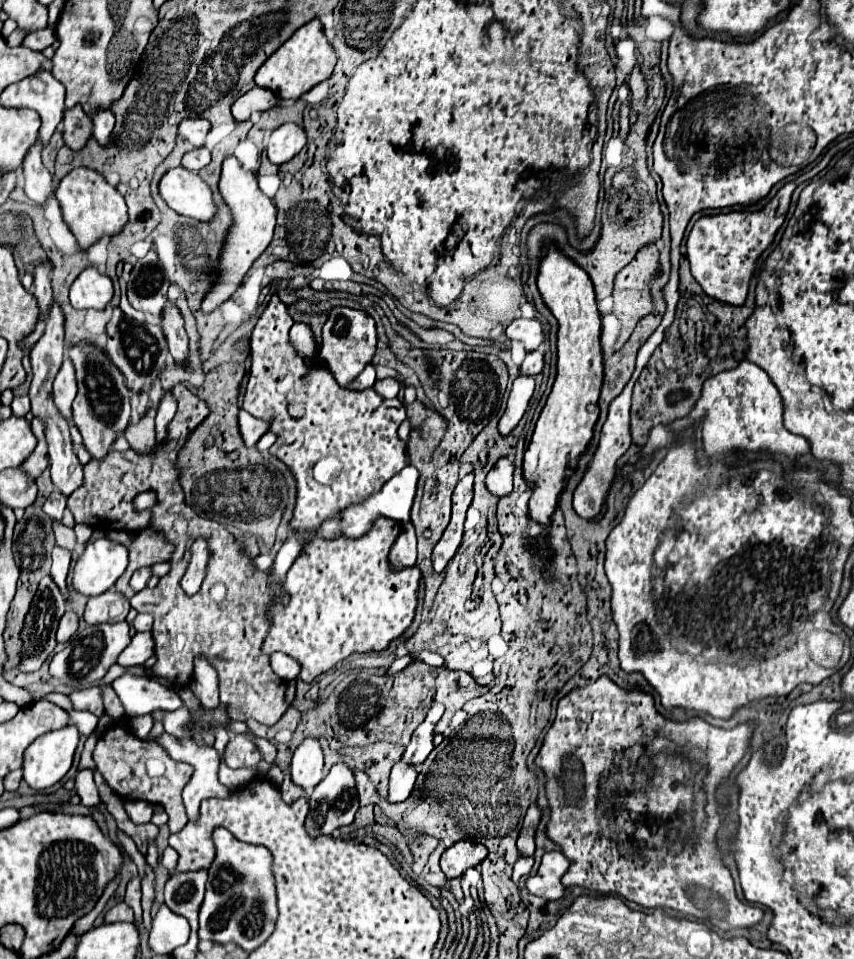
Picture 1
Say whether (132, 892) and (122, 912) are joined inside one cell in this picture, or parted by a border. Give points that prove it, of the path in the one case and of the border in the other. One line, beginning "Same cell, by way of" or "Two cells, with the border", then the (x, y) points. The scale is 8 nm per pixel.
Two cells, with the border (124, 901), (126, 902), (126, 904), (128, 904), (128, 906), (132, 907), (135, 916), (135, 923)

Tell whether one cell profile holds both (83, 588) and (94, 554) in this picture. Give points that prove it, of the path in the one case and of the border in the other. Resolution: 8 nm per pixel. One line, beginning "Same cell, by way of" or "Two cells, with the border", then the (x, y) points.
Same cell, by way of (91, 571)

